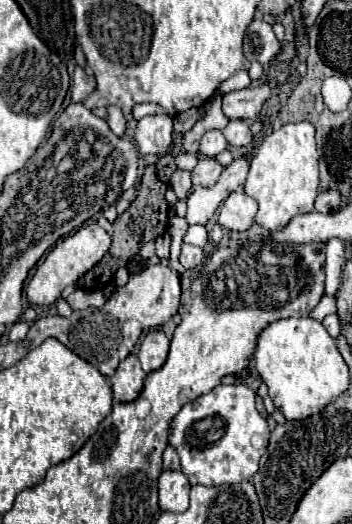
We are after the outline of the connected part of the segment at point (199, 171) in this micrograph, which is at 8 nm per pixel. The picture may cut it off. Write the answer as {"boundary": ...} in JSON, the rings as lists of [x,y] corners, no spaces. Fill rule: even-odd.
{"boundary":[[[199,158],[199,164],[191,172],[193,186],[213,186],[221,176],[221,164],[215,158]]]}

